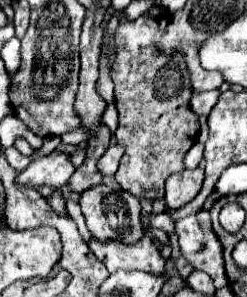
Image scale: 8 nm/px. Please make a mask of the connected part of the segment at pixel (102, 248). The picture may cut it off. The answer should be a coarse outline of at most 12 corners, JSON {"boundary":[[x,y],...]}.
{"boundary":[[149,236],[135,244],[101,242],[89,248],[109,272],[163,274],[165,260]]}

